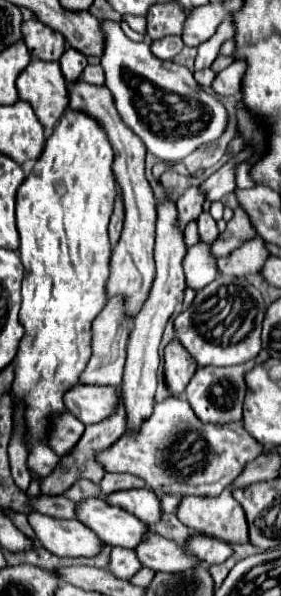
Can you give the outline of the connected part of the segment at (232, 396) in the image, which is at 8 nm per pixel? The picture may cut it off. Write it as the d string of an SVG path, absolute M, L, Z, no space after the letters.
M259 355L257 359L249 361L249 363L239 363L233 367L197 367L195 375L191 377L185 393L187 393L187 401L191 405L191 409L195 411L195 415L203 421L203 423L229 423L229 421L239 421L241 413L243 413L243 399L247 393L247 383L245 383L245 373L249 369L253 369L259 361L263 359L263 355Z

